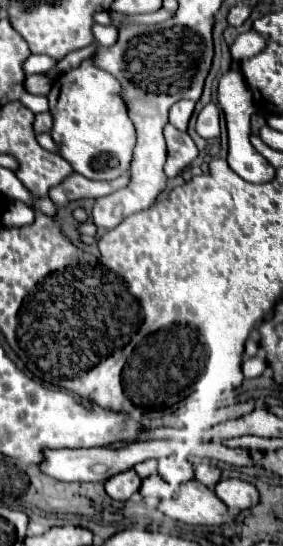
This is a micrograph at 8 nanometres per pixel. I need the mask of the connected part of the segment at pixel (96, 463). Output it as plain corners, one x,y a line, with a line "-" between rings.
171,441
131,443
125,449
43,449
39,469
57,481
107,481
109,477
123,473
145,459
161,459
167,455
171,455

